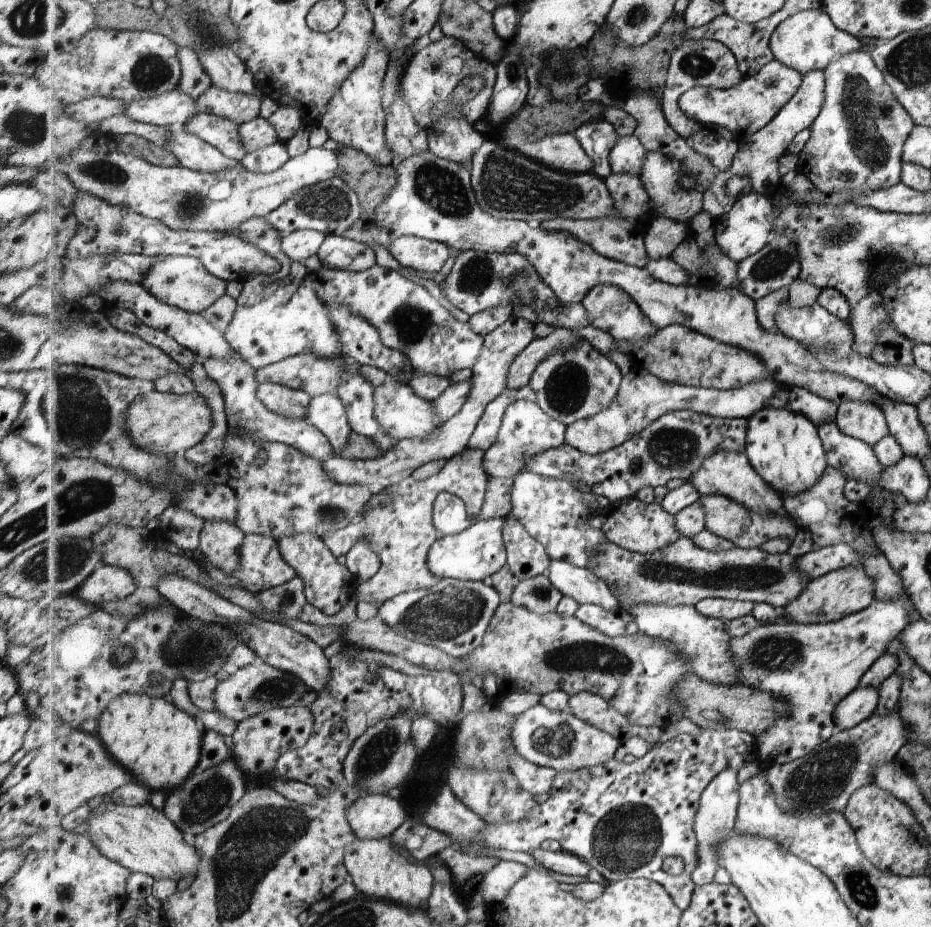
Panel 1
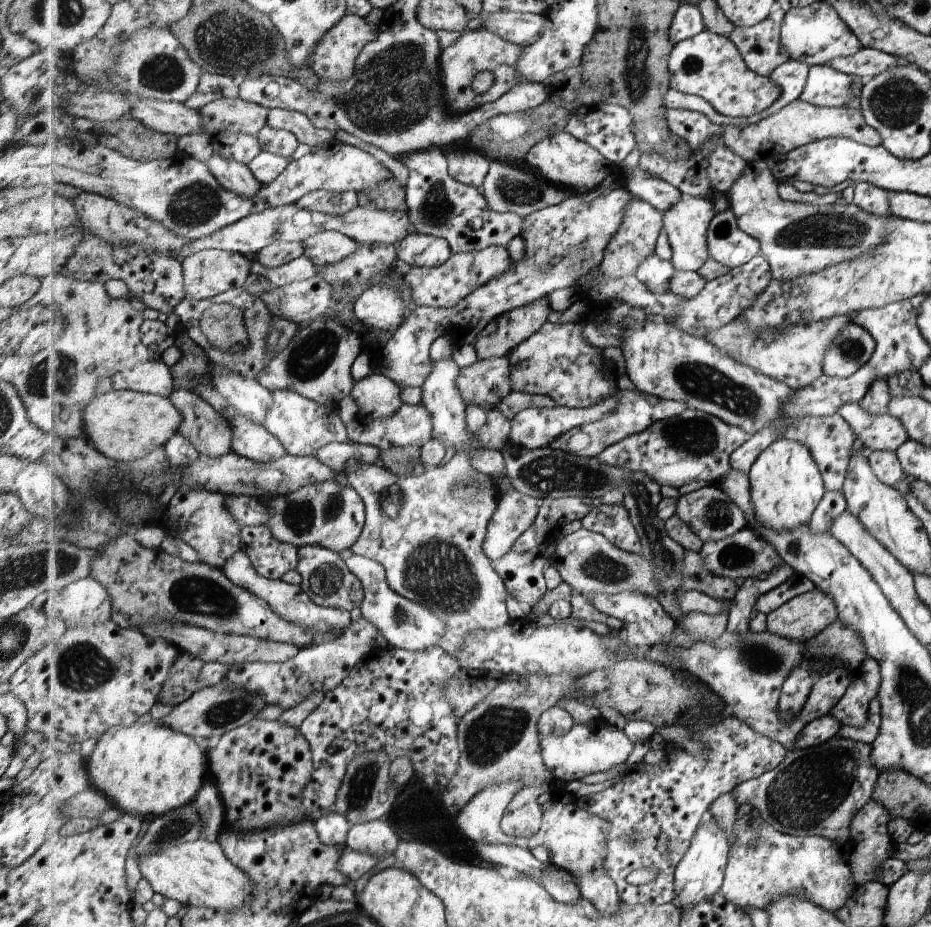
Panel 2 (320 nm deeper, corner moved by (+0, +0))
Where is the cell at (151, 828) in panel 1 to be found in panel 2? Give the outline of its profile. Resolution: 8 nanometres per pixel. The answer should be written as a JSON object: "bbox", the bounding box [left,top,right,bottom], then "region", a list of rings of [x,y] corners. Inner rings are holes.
{"bbox":[139,838,256,911],"region":[[[199,838],[193,842],[173,845],[171,849],[167,848],[159,854],[147,856],[145,861],[141,860],[139,864],[145,878],[152,884],[156,892],[165,899],[175,899],[182,902],[186,908],[209,907],[210,909],[219,908],[233,911],[252,901],[256,887],[251,875],[231,862],[219,840],[208,842],[205,838]]]}

